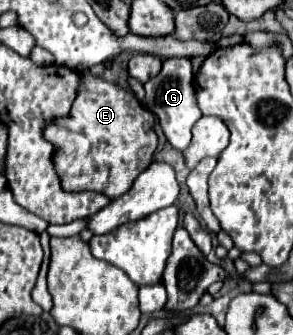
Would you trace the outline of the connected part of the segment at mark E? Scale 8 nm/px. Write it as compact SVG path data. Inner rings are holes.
M83 69L81 87L79 87L77 99L73 101L69 115L55 117L43 129L43 137L51 145L55 145L53 167L57 169L63 191L89 189L89 191L103 193L111 199L127 193L131 189L133 181L139 177L139 173L143 173L153 161L153 153L157 149L157 133L155 133L153 125L155 125L153 115L139 105L139 101L135 99L135 95L131 91L123 89L119 83L111 83L111 81L105 81L97 75L93 75L89 69Z

